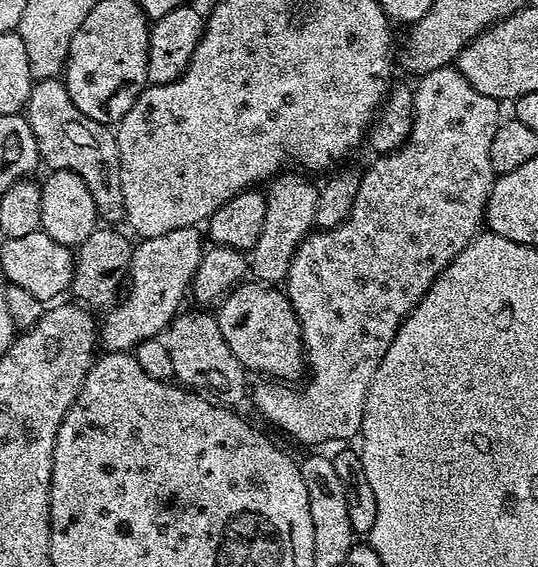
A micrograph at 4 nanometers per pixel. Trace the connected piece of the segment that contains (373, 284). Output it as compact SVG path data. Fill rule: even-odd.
M446 65L445 67L441 67L437 71L429 71L428 73L422 74L418 78L419 82L414 82L413 92L415 95L415 122L413 123L413 131L409 135L409 139L400 147L400 149L395 149L392 153L385 153L374 158L375 162L372 163L371 166L368 167L367 170L362 170L360 176L360 190L357 191L356 201L353 203L352 211L348 215L347 218L339 225L335 226L332 229L319 229L318 231L312 231L307 234L305 240L301 242L301 244L297 247L297 251L293 255L293 259L289 263L289 271L287 272L287 279L285 282L285 292L287 297L291 300L291 306L293 307L293 311L297 315L297 319L299 320L299 326L301 327L301 331L303 332L303 351L305 354L305 369L306 369L306 377L302 382L303 386L298 389L298 384L288 383L286 381L281 381L278 379L263 379L260 380L260 385L250 390L249 393L249 401L252 401L255 404L255 409L260 413L261 416L264 417L265 420L269 421L273 425L277 425L279 428L284 429L285 432L288 433L289 436L293 437L295 440L300 441L303 445L315 445L311 447L323 447L319 445L323 445L326 441L343 441L339 443L347 443L350 437L358 438L360 434L363 432L363 412L365 411L365 399L369 395L369 383L373 379L373 375L377 371L377 367L381 363L381 359L385 355L385 351L389 351L389 343L393 343L393 339L397 335L397 331L401 327L401 323L406 317L408 317L412 311L417 307L417 303L422 299L424 295L429 291L429 287L435 282L435 277L437 275L441 275L441 271L445 271L445 267L449 267L449 263L452 259L455 258L457 254L460 253L464 247L471 242L471 240L475 237L478 237L481 230L485 225L485 214L487 211L487 200L489 199L489 195L491 194L491 188L493 187L493 183L495 182L496 173L493 171L493 163L489 163L489 146L493 144L493 135L497 135L497 131L499 130L499 126L501 124L501 116L499 117L499 109L501 109L500 102L493 100L489 95L481 95L481 91L477 91L477 87L473 87L469 83L469 79L465 79L465 75L461 75L461 71L457 67L452 67L451 65ZM299 401L307 401L307 405L311 409L316 409L317 412L320 413L320 417L299 417L299 413L295 408L298 407Z

